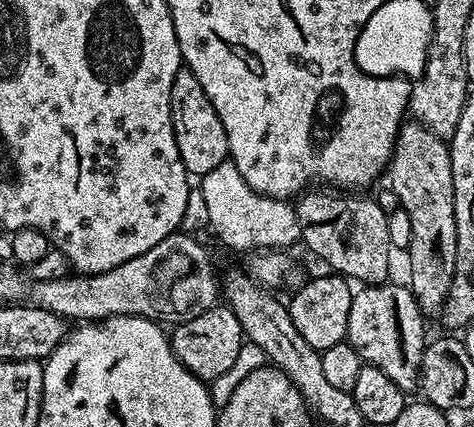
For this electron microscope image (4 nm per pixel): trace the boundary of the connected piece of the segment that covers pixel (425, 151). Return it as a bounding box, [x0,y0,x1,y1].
[385,122,457,317]

